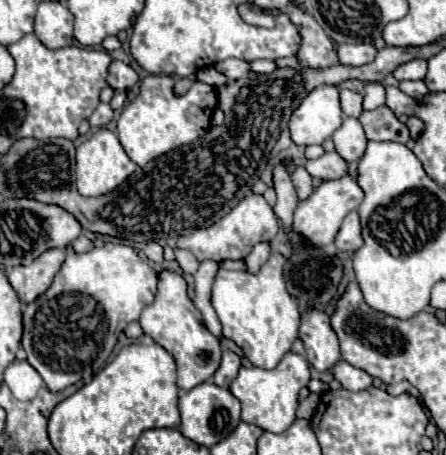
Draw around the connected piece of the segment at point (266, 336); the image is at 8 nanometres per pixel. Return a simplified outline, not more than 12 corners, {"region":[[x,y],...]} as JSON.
{"region":[[282,254],[256,276],[220,268],[210,302],[254,366],[298,336]]}

